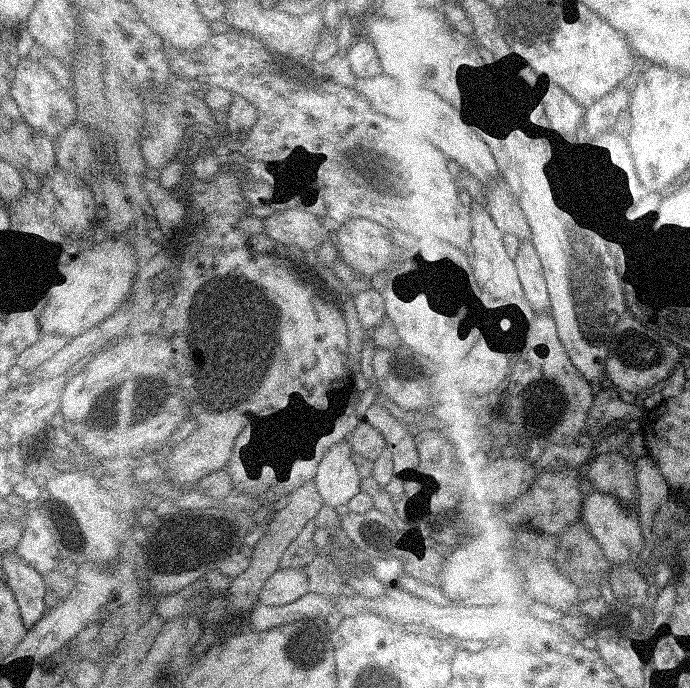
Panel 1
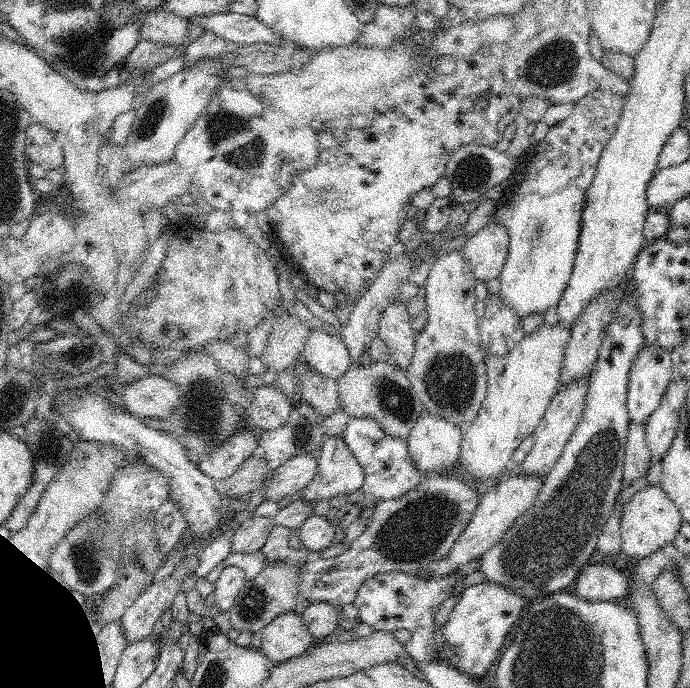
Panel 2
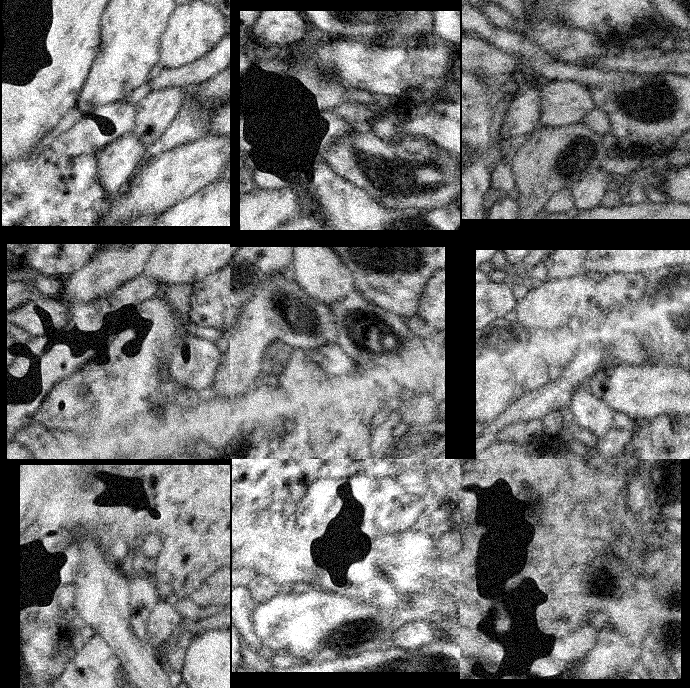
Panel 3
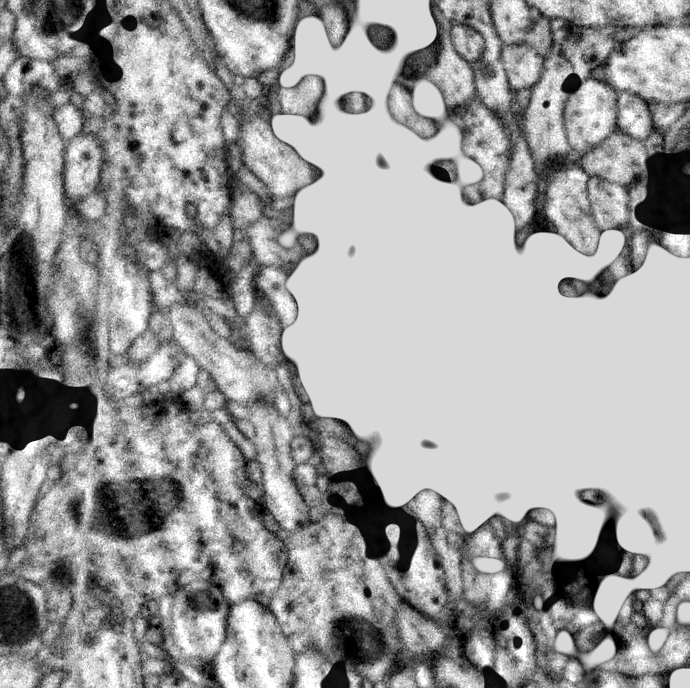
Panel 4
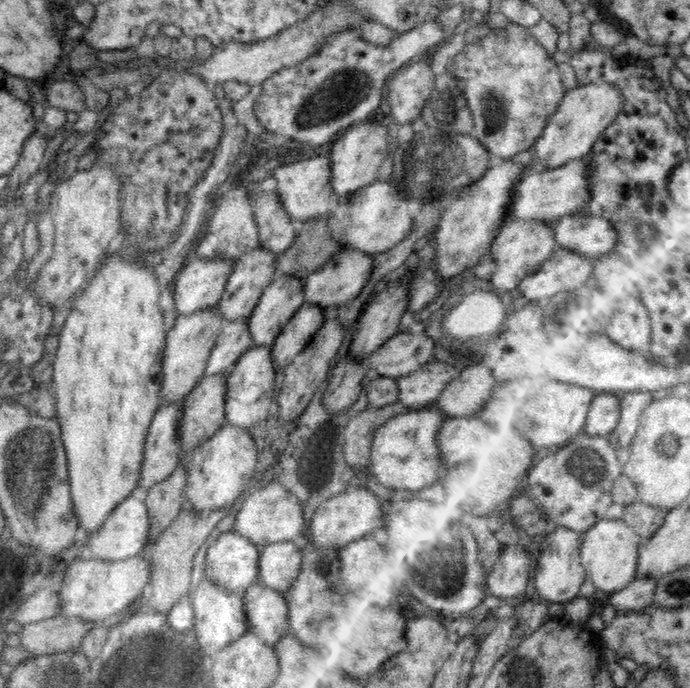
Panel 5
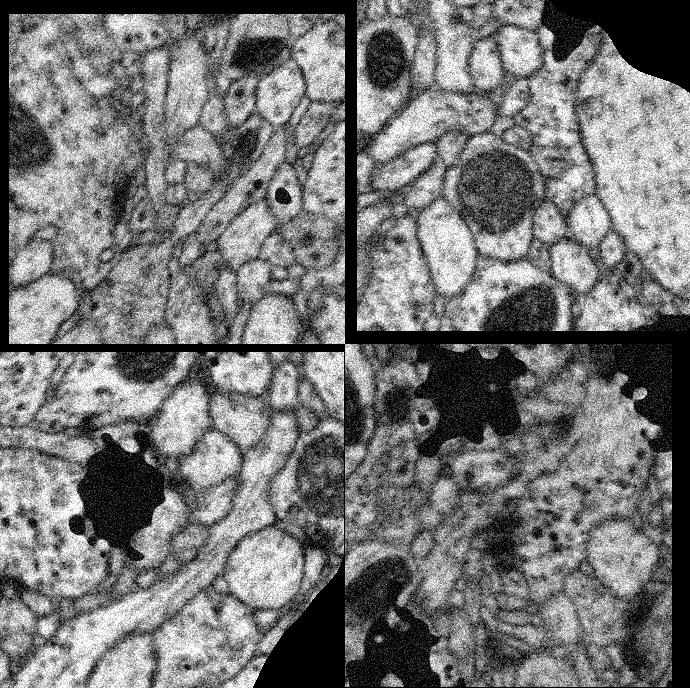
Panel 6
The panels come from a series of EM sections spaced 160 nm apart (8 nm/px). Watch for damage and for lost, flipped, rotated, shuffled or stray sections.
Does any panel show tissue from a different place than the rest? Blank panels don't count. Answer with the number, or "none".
5

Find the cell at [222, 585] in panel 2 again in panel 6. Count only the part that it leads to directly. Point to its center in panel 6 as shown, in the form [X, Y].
[253, 278]

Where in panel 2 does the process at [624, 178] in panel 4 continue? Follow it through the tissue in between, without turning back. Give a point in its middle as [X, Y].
[662, 640]

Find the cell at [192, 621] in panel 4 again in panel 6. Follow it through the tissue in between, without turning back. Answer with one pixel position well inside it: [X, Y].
[33, 264]

